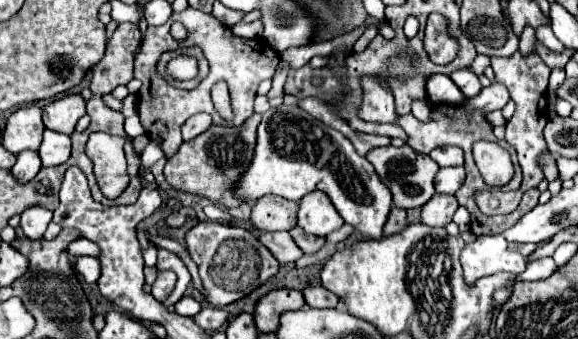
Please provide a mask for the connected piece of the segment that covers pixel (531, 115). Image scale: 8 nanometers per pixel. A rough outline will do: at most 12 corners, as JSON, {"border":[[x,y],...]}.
{"border":[[537,54],[491,58],[517,104],[505,140],[517,150],[521,192],[543,180],[547,80]]}

